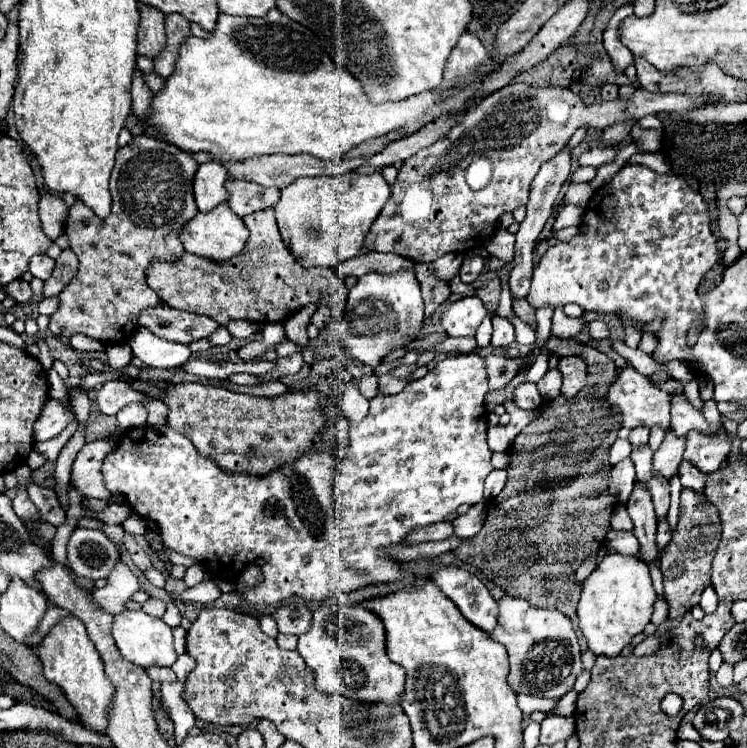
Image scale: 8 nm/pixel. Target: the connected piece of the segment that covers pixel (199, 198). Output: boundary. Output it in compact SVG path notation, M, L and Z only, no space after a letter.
M210 160L198 166L192 186L194 186L194 200L200 212L208 212L216 208L216 204L222 204L226 200L224 180L226 168L220 162Z

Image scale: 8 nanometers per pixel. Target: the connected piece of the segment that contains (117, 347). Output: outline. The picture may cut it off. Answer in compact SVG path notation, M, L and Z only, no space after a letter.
M114 342L114 344L106 344L104 348L107 363L116 370L123 369L128 365L133 357L133 352L126 342Z

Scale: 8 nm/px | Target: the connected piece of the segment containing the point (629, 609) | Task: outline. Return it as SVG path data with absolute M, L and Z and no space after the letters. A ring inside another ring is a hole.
M608 554L598 568L582 582L582 598L578 602L578 626L588 640L588 648L600 656L618 656L630 640L644 632L652 618L656 592L652 586L650 570L638 556Z

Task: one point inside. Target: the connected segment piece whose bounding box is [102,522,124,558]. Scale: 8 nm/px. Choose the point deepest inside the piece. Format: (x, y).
(114, 532)

